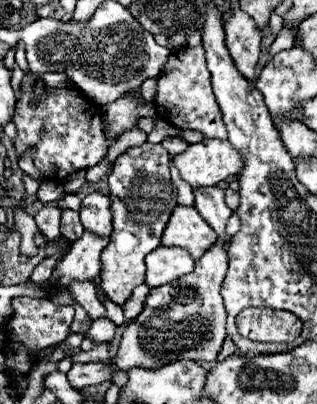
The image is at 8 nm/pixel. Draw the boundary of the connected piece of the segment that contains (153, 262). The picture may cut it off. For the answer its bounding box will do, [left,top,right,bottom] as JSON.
[145,246,195,288]

